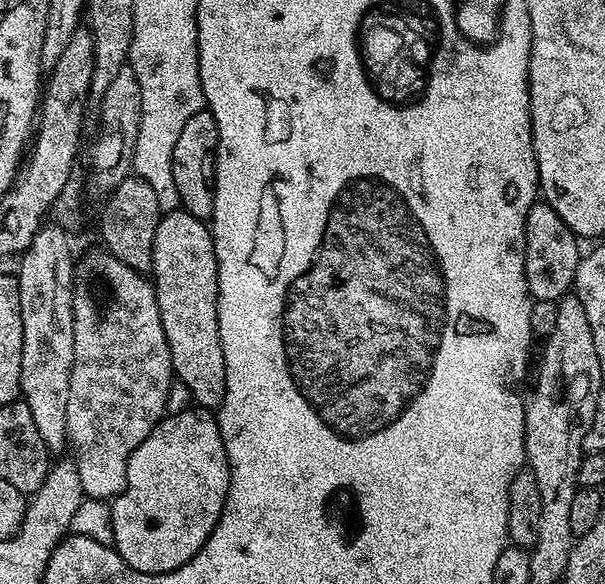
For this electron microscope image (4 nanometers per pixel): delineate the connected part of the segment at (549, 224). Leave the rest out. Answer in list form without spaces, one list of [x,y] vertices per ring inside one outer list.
[[[537,202],[529,210],[525,218],[525,230],[525,282],[531,299],[558,302],[572,291],[581,259],[580,241],[571,233],[569,226],[561,222],[557,210],[542,202]]]

